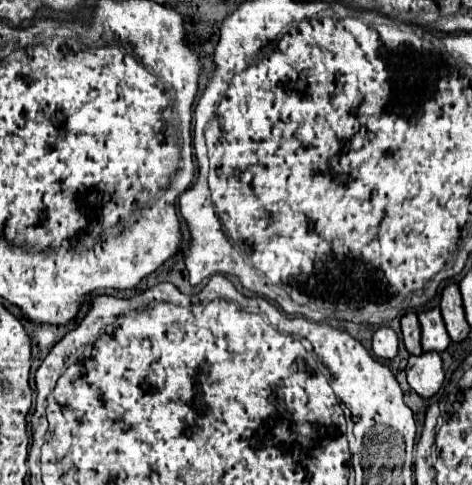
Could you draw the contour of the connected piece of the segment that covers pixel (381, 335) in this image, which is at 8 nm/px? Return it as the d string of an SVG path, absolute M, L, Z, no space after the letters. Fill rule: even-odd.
M378 327L372 337L372 351L376 357L392 359L398 353L398 333L390 327Z

